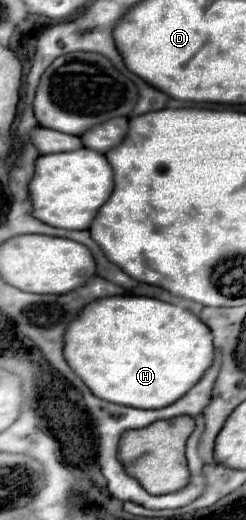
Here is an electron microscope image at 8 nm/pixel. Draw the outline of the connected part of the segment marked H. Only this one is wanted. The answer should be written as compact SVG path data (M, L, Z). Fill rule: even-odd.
M110 296L92 302L70 322L64 346L68 366L92 390L94 396L132 408L162 408L176 402L194 386L212 364L214 346L208 326L192 312L148 296Z

